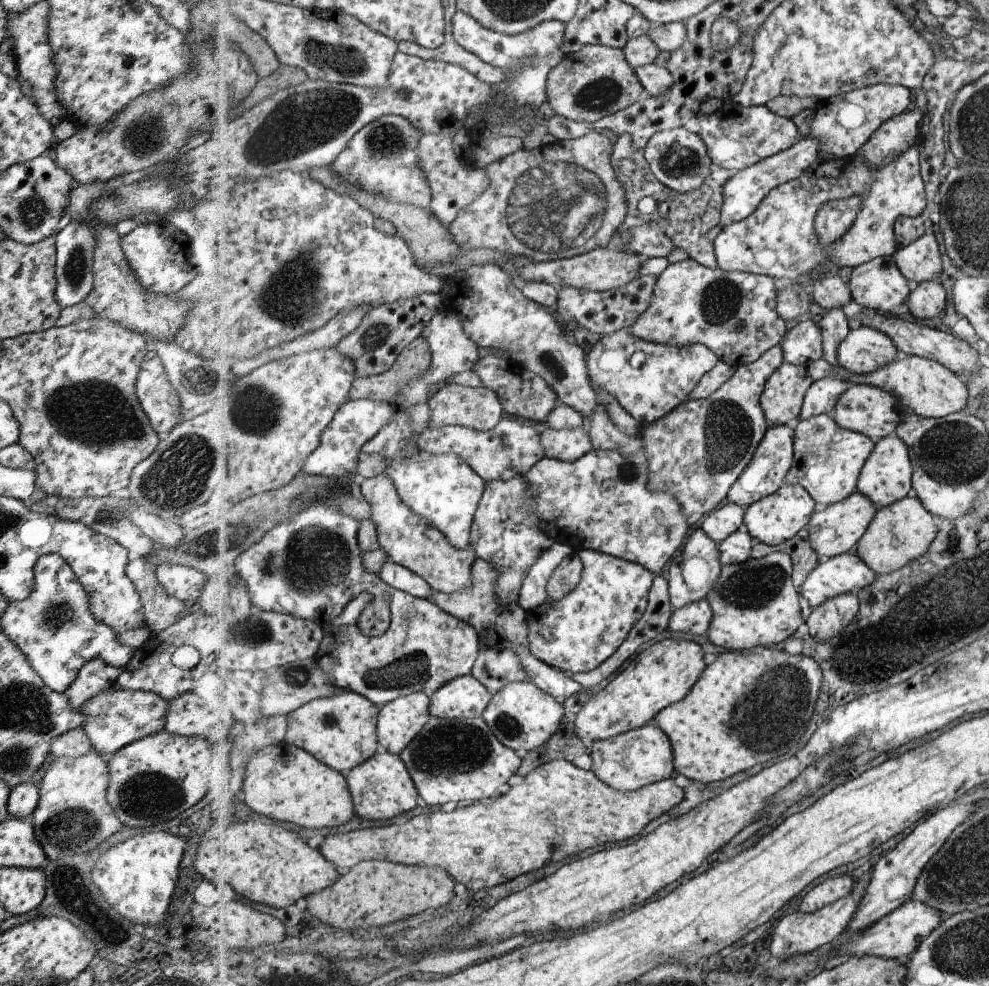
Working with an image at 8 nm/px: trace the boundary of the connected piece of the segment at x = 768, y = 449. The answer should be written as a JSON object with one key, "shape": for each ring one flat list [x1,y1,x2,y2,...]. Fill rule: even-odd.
{"shape":[[794,424,770,428,758,447,753,462,749,463,740,479,737,480,732,490,729,491,729,502,749,508,753,503,775,494,775,492,787,484,788,472,792,470,792,464,794,463,795,436]]}

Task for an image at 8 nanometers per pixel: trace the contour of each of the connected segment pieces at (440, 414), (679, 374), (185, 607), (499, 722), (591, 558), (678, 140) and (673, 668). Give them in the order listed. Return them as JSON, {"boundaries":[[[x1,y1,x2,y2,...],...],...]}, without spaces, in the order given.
{"boundaries":[[[451,383,434,393,427,403,430,408,427,428,463,425,476,431,487,432,492,431,503,418,504,405,500,401,500,397,493,389,485,386,465,387]],[[621,329,596,341,586,361,597,394,602,390,610,392,643,426,655,423,685,403,701,378,711,372,720,359,704,344,664,345]],[[138,557,128,560,125,576,133,583,144,614,144,626,152,634,162,631,191,612,193,606,167,594,157,582,153,564]],[[525,681,508,684,494,695,482,717,505,746,527,751,548,743,560,730,564,716,563,701,541,690,535,683]],[[581,549,584,561,580,586,560,601,548,600,528,612,531,652,552,667,586,673,611,658,645,614,656,574,645,565,597,549]],[[683,127,661,131,652,136,647,143,644,155,653,174,669,188,680,193,688,193,701,188,705,179,712,174,712,156,708,144,699,133,685,130]],[[662,639,652,644,581,709,576,718,576,733,595,743,654,723,661,711,692,691,708,665,704,648,698,642]]]}

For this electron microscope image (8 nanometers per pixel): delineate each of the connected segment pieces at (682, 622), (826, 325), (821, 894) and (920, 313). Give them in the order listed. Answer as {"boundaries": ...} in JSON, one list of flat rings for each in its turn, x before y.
{"boundaries":[[[708,599,694,602,672,613,670,629,693,636,707,635,712,627,714,610]],[[833,309,823,316,819,325,822,328,824,338,824,357,833,367,839,367,839,345,852,331,851,328,849,328,849,324,847,324,847,316,845,316,845,312,843,312,842,309]],[[846,875,824,880,821,884,811,888,803,898,800,898,799,910,803,913,813,913,825,906,835,904,837,900,849,896,849,892,853,892,855,884,855,878]],[[935,280,914,285,907,306,916,319,927,320,943,315,948,302,947,290,943,288,943,284]]]}

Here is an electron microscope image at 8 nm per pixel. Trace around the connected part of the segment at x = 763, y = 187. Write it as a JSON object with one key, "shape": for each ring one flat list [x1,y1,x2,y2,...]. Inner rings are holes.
{"shape":[[817,137,803,138,779,154,762,160,752,167,744,168,743,171,737,171,737,174,726,182,724,188,725,200,720,225,725,228,751,216,774,188,799,178,813,163,820,160,821,147,822,142]]}

